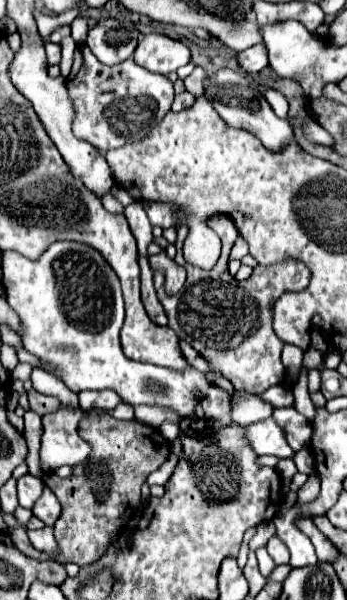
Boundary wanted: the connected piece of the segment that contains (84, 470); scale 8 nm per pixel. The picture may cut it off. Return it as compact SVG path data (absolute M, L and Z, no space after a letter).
M88 415L80 421L80 435L92 445L92 455L86 459L86 463L80 463L74 467L74 475L70 479L64 479L58 475L44 475L44 483L52 489L52 493L58 497L62 505L62 515L54 523L54 537L60 547L58 563L76 563L78 567L86 567L96 563L114 543L116 535L124 531L136 509L141 503L141 486L146 477L156 471L164 459L168 457L168 443L164 437L154 431L154 427L144 425L140 421L120 421L110 415Z

